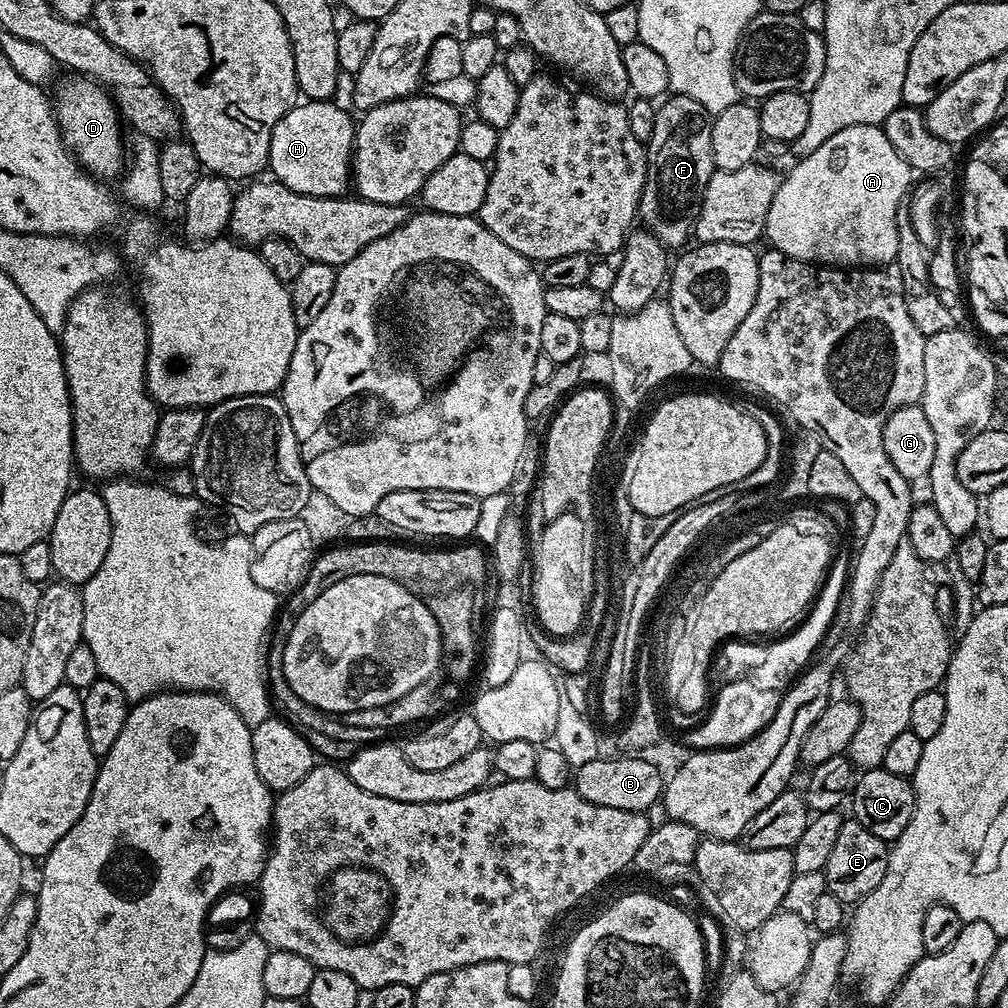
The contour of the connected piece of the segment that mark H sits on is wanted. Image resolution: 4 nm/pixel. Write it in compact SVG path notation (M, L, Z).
M332 100L297 103L274 126L268 155L271 175L298 194L344 196L350 188L352 148L356 145L356 124L351 115L349 109L338 107Z

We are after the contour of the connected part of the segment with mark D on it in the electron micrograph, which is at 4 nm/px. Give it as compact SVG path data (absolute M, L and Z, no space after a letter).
M68 78L64 85L54 92L54 111L60 123L60 133L73 156L87 172L104 182L121 175L126 164L126 140L120 137L122 116L116 101L94 80Z

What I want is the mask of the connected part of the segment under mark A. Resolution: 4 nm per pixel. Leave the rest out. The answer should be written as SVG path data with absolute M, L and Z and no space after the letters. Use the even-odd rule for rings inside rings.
M863 124L862 126L846 126L846 130L838 130L834 138L826 138L818 150L809 156L801 156L795 161L797 164L780 181L778 190L774 194L774 202L770 202L770 214L766 214L764 236L771 247L777 252L786 254L795 260L805 260L808 264L819 264L829 268L879 268L887 266L896 259L898 254L898 206L905 203L910 189L914 184L914 173L910 165L890 146L890 138L886 138L883 127L878 124Z

